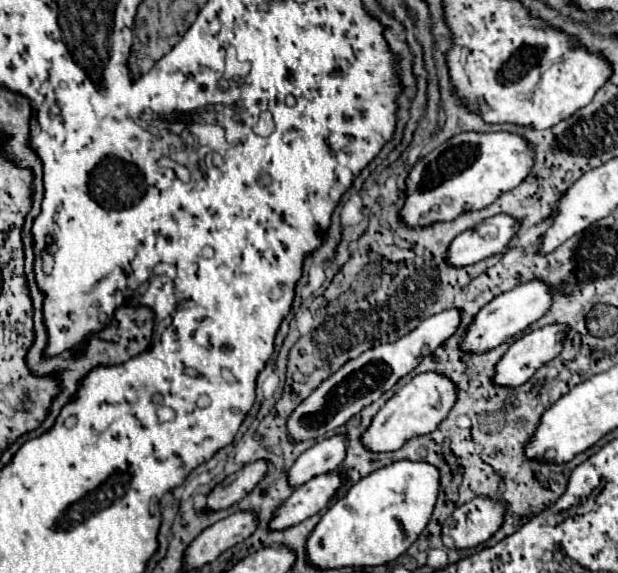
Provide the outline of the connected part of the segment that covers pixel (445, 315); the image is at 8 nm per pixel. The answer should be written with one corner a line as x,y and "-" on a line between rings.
451,308
443,310
427,320
423,320
415,330
399,338
391,344
381,344
363,352
359,358
343,364
333,376
329,376
321,386
299,404
299,408
287,420
289,438
293,442
325,436
327,432
343,426
351,416
355,416
361,408
375,402
383,392
391,390
399,378
409,374
427,354
431,354
441,342
451,338
461,324
461,310

